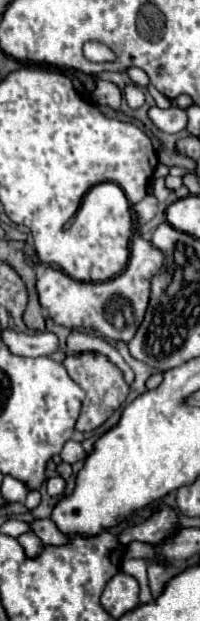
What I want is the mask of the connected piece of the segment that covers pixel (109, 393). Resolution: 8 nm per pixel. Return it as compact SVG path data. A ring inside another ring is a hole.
M79 354L79 356L67 356L63 366L67 368L69 376L85 390L85 402L81 408L81 416L77 420L77 430L79 432L91 432L99 428L127 398L129 386L123 380L121 370L109 362L107 356L91 356L91 354Z

